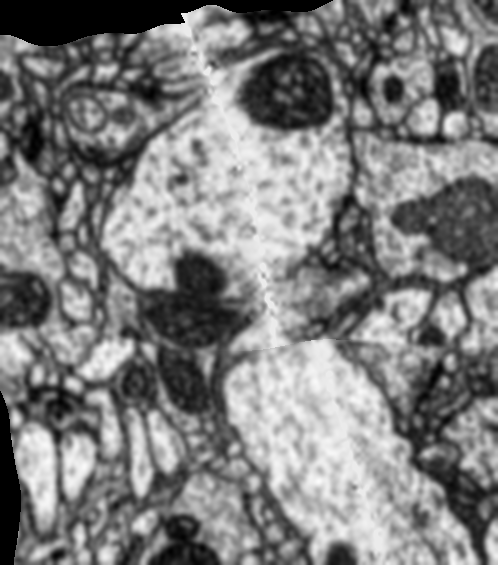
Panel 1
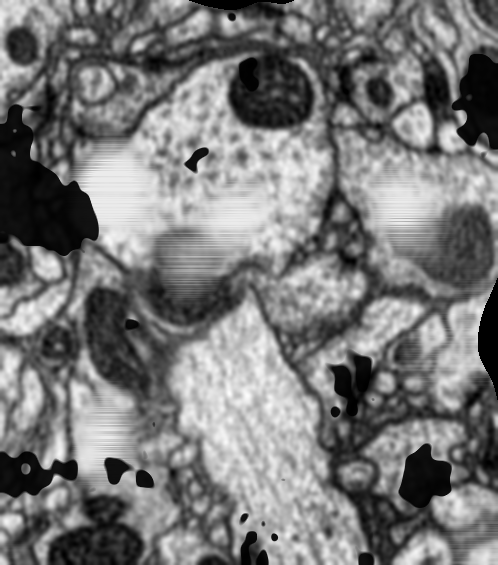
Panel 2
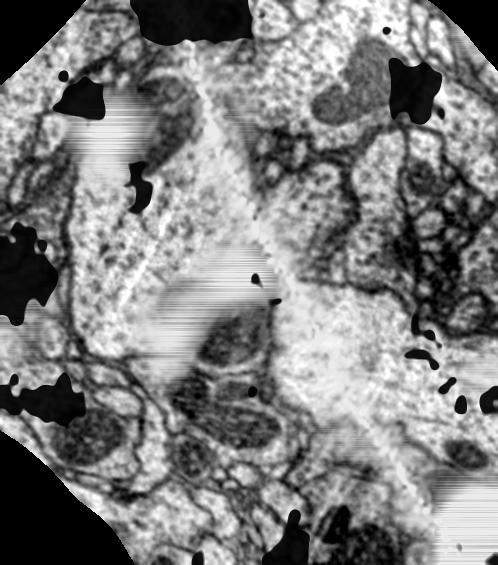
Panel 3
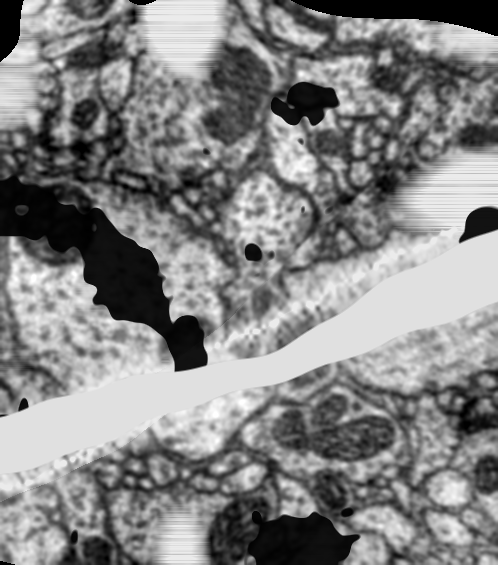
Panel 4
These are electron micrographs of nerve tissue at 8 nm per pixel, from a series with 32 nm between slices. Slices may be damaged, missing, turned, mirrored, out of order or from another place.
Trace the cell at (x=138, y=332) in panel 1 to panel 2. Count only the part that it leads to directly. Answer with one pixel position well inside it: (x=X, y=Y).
(x=117, y=339)

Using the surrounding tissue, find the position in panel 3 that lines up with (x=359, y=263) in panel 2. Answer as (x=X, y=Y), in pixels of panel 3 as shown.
(x=311, y=162)

